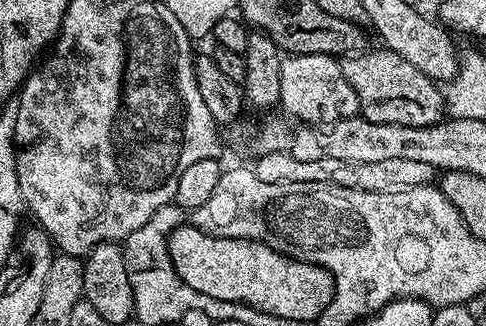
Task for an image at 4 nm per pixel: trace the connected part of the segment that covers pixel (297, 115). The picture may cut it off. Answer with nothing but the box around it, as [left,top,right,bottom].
[279,54,360,127]

